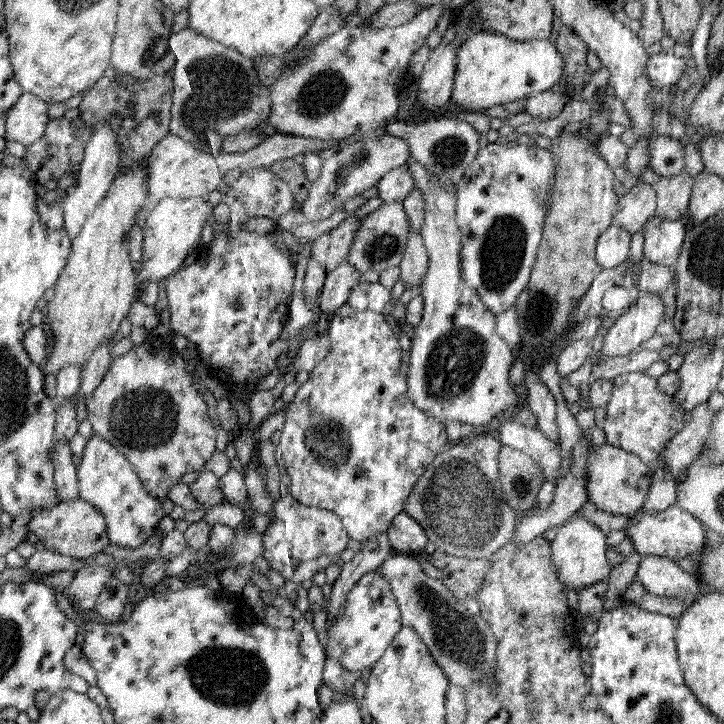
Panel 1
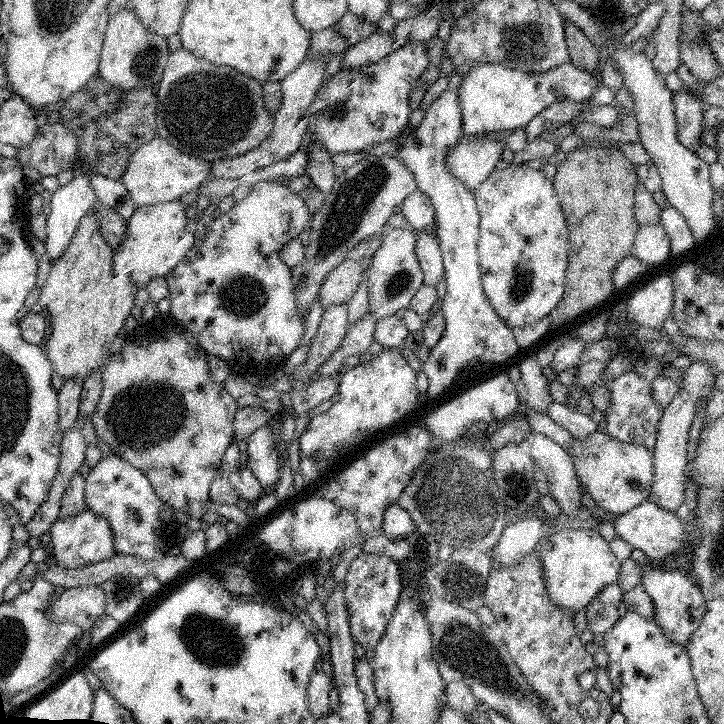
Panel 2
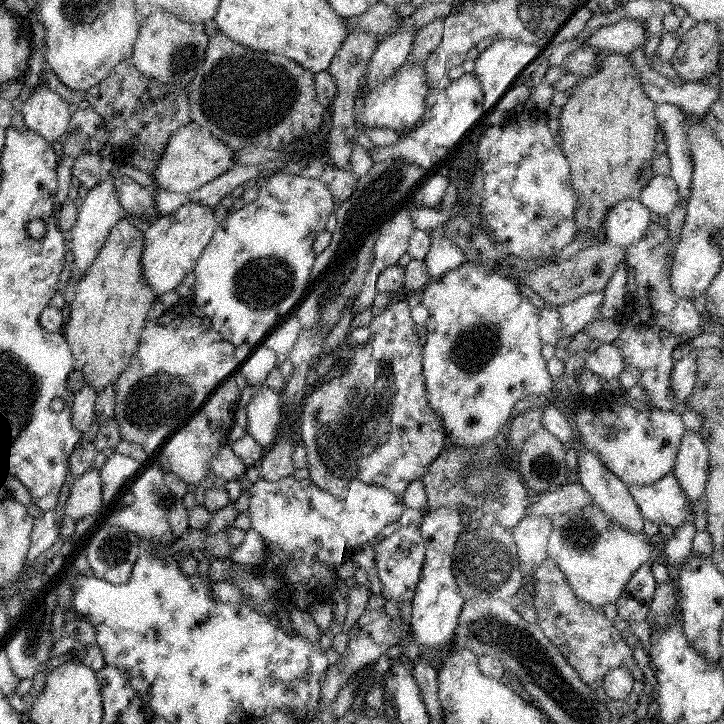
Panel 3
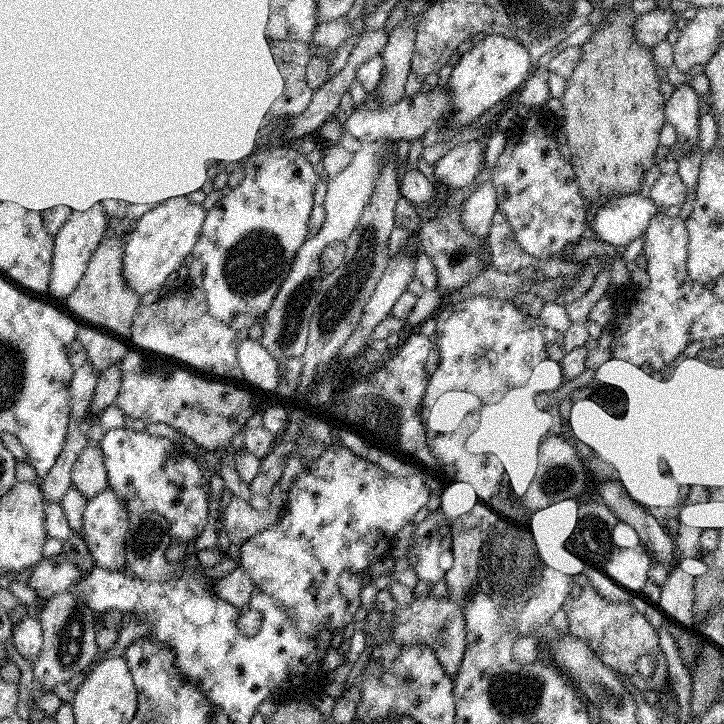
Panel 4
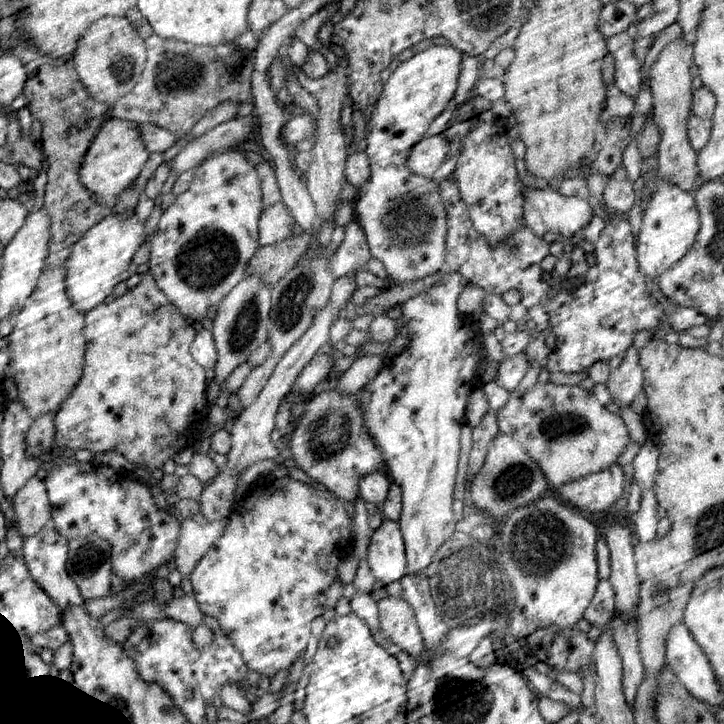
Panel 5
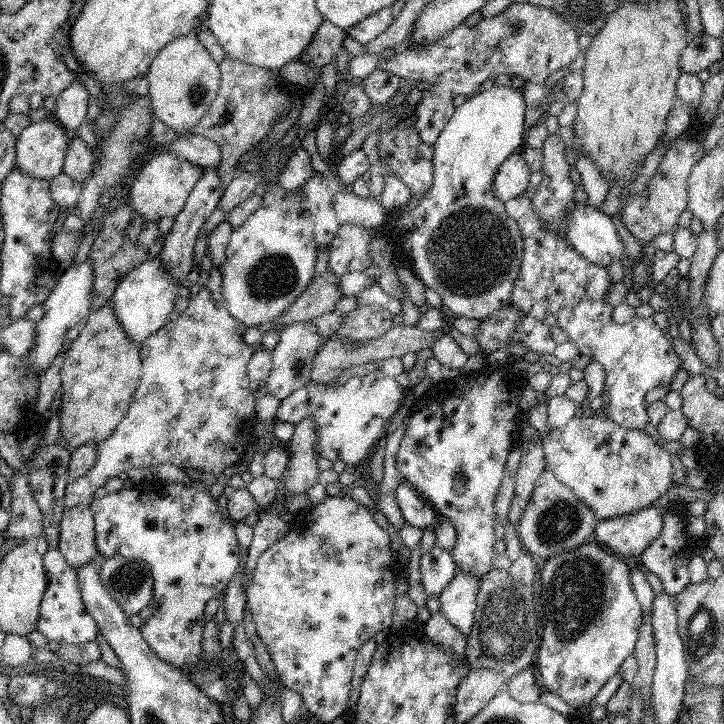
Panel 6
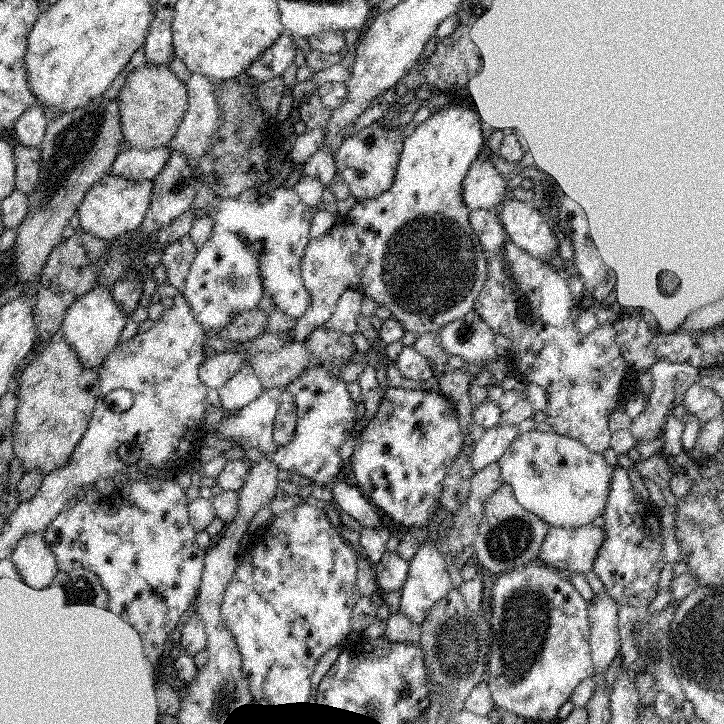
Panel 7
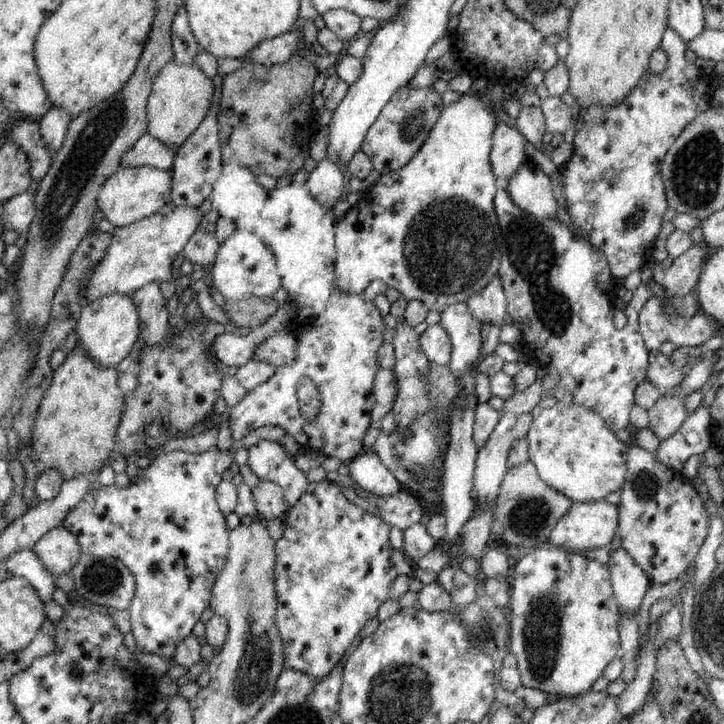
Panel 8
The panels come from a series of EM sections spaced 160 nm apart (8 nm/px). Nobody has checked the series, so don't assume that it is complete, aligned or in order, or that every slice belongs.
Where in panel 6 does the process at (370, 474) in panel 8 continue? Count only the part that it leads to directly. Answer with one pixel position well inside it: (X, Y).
(417, 513)

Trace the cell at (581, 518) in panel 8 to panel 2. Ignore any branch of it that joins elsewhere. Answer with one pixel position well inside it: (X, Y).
(659, 534)

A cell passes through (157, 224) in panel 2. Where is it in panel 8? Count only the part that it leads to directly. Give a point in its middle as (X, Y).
(110, 328)

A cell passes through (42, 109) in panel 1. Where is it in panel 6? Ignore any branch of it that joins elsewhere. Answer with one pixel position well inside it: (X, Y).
(42, 147)

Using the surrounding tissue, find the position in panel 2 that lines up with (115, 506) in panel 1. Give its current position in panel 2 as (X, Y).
(131, 507)

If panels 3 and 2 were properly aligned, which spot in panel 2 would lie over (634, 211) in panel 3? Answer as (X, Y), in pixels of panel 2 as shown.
(628, 268)

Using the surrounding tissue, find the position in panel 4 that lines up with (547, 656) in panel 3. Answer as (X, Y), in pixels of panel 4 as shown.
(573, 642)

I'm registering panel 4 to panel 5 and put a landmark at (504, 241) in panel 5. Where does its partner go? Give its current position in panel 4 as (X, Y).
(556, 245)

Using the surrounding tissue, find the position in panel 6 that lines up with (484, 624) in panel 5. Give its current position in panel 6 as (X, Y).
(528, 656)

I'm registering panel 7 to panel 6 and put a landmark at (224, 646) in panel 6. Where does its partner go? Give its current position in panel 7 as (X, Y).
(181, 656)

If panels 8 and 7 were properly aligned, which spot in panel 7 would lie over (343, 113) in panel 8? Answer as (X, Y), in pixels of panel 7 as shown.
(322, 134)

